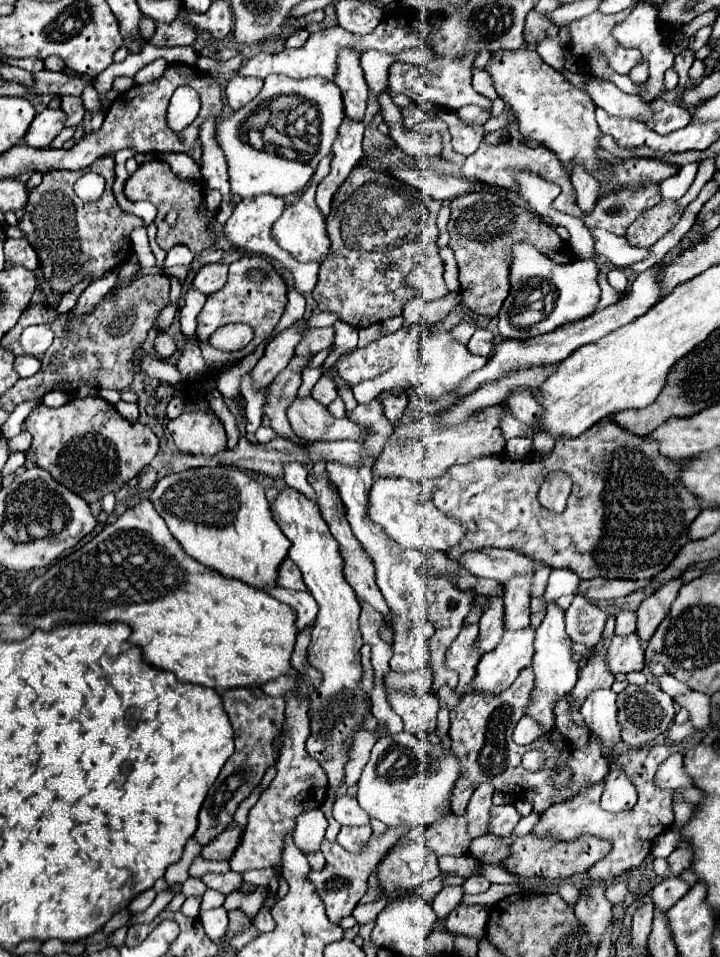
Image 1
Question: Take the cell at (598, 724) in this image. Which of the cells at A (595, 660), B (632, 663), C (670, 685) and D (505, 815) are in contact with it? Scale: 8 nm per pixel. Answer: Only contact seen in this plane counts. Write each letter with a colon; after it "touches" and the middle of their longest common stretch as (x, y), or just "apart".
A: touches (592, 691)
B: apart
C: apart
D: apart

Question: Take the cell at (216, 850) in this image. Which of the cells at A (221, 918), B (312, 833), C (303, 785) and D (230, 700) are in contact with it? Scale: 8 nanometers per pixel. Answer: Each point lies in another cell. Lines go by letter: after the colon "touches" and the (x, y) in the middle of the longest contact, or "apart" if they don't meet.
A: apart
B: apart
C: touches (237, 845)
D: touches (215, 837)

